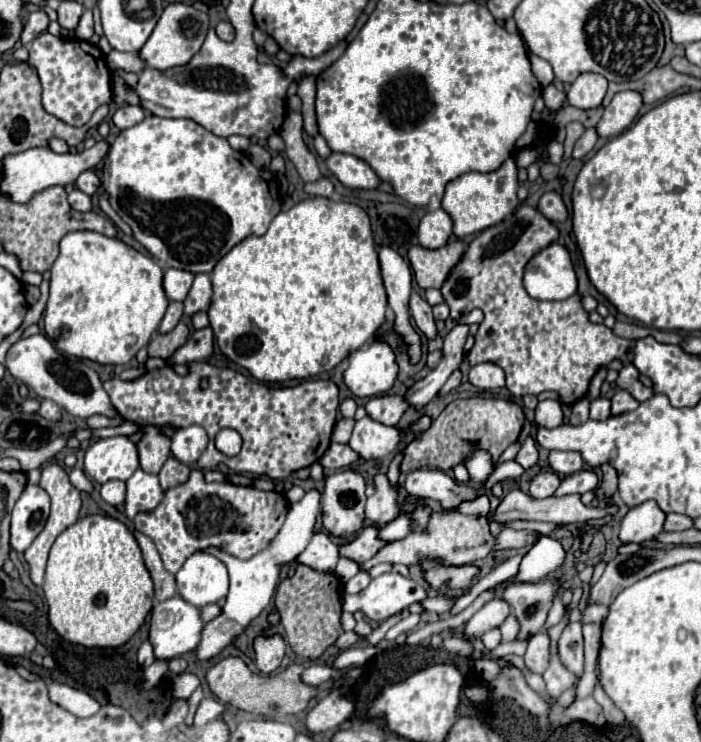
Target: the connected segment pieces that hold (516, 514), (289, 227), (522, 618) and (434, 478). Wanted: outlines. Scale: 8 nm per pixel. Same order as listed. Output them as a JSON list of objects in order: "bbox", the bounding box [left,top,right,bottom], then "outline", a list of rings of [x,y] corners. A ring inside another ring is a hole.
[{"bbox":[497,490,617,526],"outline":[[[513,490],[505,494],[499,504],[497,520],[511,522],[511,520],[543,520],[557,526],[577,526],[589,520],[600,519],[601,516],[612,515],[617,507],[607,506],[602,509],[585,506],[579,494],[569,494],[563,498],[551,496],[545,500],[535,500],[521,490]]]},{"bbox":[207,196,387,384],"outline":[[[317,196],[317,198],[307,198],[299,204],[295,204],[287,212],[279,212],[263,236],[247,236],[215,264],[215,268],[211,272],[211,282],[213,282],[213,298],[211,298],[207,314],[209,314],[209,326],[215,334],[215,342],[219,344],[219,350],[229,360],[247,368],[251,372],[251,376],[257,378],[259,382],[279,384],[279,382],[287,382],[287,380],[305,380],[305,378],[329,372],[339,362],[345,360],[345,354],[349,354],[349,350],[359,350],[377,332],[377,328],[385,320],[387,296],[385,296],[385,288],[383,288],[381,274],[379,274],[377,248],[375,248],[375,240],[373,240],[371,226],[369,226],[369,216],[365,214],[363,208],[359,208],[355,204],[347,204],[347,202],[331,202],[327,198]]]},{"bbox":[503,582,561,640],"outline":[[[541,582],[541,584],[513,584],[505,586],[503,598],[511,604],[519,624],[519,640],[527,634],[537,634],[545,626],[547,610],[551,606],[551,598],[557,594],[561,582]]]},{"bbox":[405,468,475,510],"outline":[[[429,468],[409,472],[405,476],[405,490],[421,498],[437,500],[445,510],[457,506],[461,500],[475,498],[473,488],[453,482],[453,478],[441,470],[429,470]]]}]

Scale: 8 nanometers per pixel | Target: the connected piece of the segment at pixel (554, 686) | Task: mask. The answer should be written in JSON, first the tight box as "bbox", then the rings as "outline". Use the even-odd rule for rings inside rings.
{"bbox":[543,640,577,698],"outline":[[[555,640],[551,642],[549,652],[551,652],[551,658],[549,658],[547,670],[543,672],[543,680],[547,684],[547,694],[557,698],[557,696],[561,696],[565,690],[569,690],[575,684],[577,676],[573,672],[569,672],[565,668],[565,664],[559,660],[559,650],[557,650],[557,642]]]}

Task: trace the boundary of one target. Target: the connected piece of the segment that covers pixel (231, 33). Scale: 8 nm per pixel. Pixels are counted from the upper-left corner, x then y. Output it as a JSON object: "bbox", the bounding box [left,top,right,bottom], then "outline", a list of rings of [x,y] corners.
{"bbox":[215,22,235,42],"outline":[[[219,22],[217,28],[215,28],[215,32],[217,32],[217,36],[219,36],[221,40],[225,40],[225,42],[231,42],[231,40],[235,38],[235,28],[231,26],[231,22]]]}

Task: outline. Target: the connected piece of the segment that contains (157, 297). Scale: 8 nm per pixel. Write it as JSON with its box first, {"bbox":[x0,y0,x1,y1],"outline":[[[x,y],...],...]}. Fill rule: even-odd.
{"bbox":[45,232,169,364],"outline":[[[69,232],[61,240],[61,252],[50,269],[49,300],[45,308],[45,334],[53,346],[69,356],[87,358],[99,364],[127,364],[147,346],[153,332],[159,328],[169,298],[161,286],[163,270],[147,256],[127,246],[117,238],[107,238],[99,232]]]}

